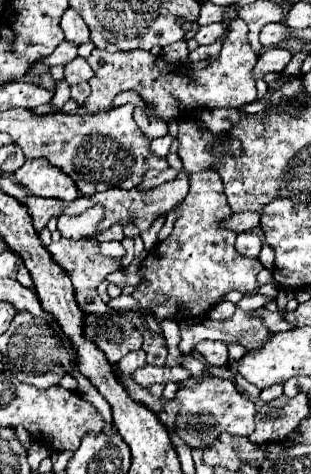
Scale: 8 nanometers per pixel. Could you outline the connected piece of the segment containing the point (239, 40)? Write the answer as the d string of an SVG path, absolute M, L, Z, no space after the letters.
M240 18L230 22L230 30L224 38L222 54L208 68L192 72L190 68L176 66L164 62L160 56L154 56L146 50L130 50L130 52L106 52L94 50L88 58L88 64L94 70L94 78L90 80L90 96L86 100L86 112L102 112L112 106L116 94L124 90L136 90L146 104L154 108L154 112L164 120L180 118L188 110L196 108L240 108L256 100L256 80L252 76L258 54L252 50L248 42L246 22Z

